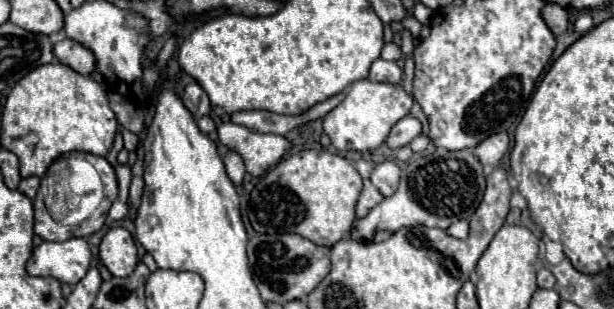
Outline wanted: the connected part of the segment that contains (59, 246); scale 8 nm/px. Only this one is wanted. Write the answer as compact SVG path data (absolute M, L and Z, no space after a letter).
M85 238L43 242L27 262L31 276L53 276L65 284L77 284L91 266L91 250Z

